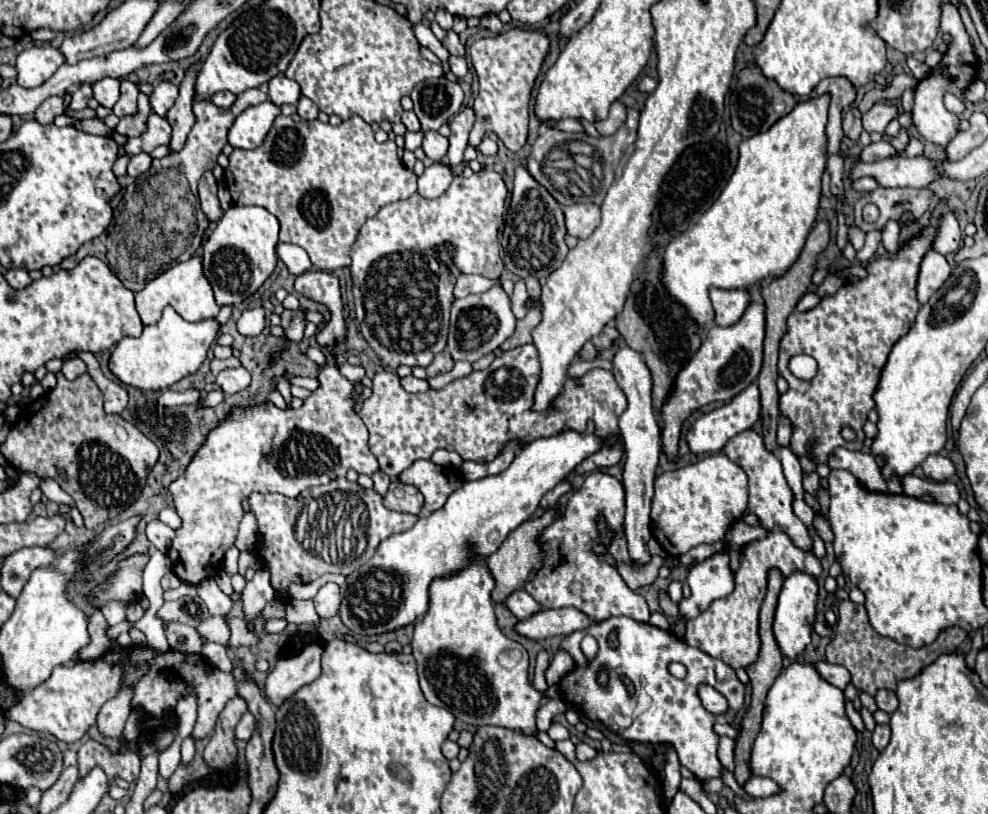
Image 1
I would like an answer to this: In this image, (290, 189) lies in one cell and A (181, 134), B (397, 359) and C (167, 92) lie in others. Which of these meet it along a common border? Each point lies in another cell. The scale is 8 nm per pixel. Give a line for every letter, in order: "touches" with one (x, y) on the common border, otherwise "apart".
A: apart
B: touches (369, 218)
C: apart

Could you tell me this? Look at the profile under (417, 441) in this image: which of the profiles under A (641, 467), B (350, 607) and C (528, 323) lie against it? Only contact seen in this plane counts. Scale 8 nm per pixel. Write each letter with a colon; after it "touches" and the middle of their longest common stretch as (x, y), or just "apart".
A: touches (624, 396)
B: touches (574, 430)
C: touches (515, 348)

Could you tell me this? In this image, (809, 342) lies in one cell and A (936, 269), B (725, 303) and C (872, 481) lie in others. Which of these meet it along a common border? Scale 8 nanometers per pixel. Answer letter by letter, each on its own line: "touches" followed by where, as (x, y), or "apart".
A: touches (917, 276)
B: apart
C: touches (841, 446)

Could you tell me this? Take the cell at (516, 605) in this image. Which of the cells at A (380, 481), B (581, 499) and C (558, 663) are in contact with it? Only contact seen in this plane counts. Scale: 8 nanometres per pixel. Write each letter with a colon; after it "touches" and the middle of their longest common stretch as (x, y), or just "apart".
A: apart
B: touches (534, 597)
C: apart

